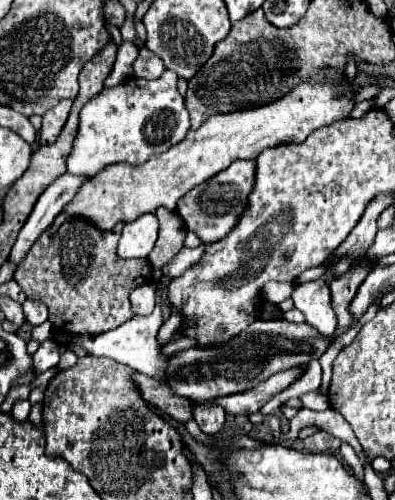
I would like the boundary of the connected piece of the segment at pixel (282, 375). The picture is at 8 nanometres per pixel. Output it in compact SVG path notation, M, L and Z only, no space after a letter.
M292 367L292 369L280 371L278 375L272 375L270 379L266 379L266 383L260 383L258 387L250 391L228 395L228 397L218 397L212 403L222 405L232 415L250 415L250 413L256 413L266 401L270 401L272 397L282 393L286 387L290 387L294 381L298 381L302 373L304 373L302 367Z

